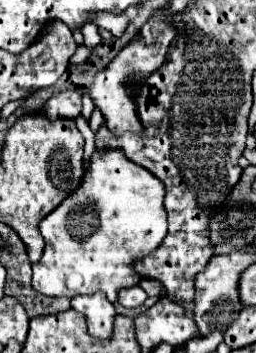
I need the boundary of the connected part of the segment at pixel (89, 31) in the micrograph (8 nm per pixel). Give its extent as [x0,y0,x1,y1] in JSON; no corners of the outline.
[83,23,101,49]

